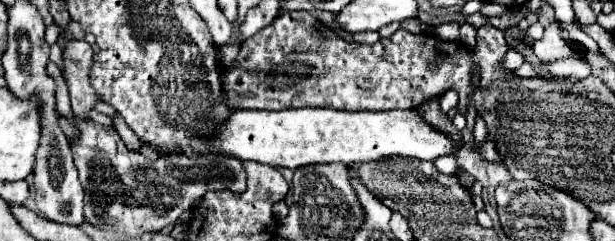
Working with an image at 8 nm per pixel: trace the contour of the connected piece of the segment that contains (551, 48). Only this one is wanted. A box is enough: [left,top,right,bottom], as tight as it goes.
[532,19,572,61]

